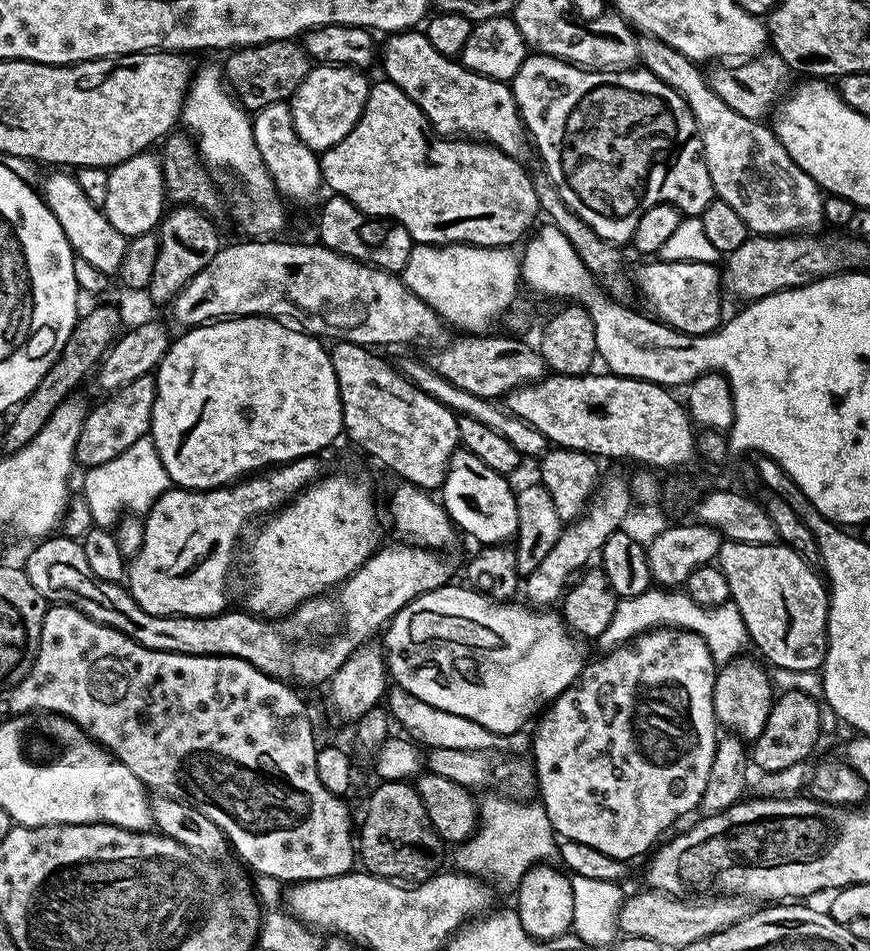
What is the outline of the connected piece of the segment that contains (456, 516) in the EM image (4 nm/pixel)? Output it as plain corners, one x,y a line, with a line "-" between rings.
458,450
448,459
448,473
444,475
442,507
457,529
477,540
477,545
503,544
511,541
518,530
518,510
516,509
516,492
508,485
509,477
502,472
490,470
486,462
469,452

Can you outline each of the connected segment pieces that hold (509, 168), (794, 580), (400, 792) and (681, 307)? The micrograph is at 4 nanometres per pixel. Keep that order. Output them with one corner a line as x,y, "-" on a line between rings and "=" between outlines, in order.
380,78
380,81
373,83
368,90
368,101
364,107
364,113
360,116
359,122
332,148
323,149
319,157
320,174
325,185
332,187
331,191
338,196
344,196
358,210
362,210
368,216
379,216
394,220
396,223
406,226
406,230
412,235
417,245
434,244
443,246
445,244
474,244
482,248
498,248
501,246
512,246
512,243
527,230
537,223
536,216
541,215
538,194
533,177
528,177
528,172
519,163
515,156
508,156
499,148
493,148
487,142
477,142
472,138
449,138
441,134
428,123
428,119
422,114
422,110
416,105
406,93
398,86
394,86
387,78
=
733,540
721,543
720,554
718,557
718,567
720,573
726,578
728,583
728,595
731,603
738,606
740,617
744,620
744,631
749,641
756,643
756,648
773,664
776,668
781,668
784,672
812,672
823,669
824,655
828,649
828,602
830,594
826,589
825,583
815,576
813,565
802,562
802,558
798,558
798,554
794,554
794,550
790,550
784,544
779,542
775,544
763,544
762,546
754,546
753,544
739,544
=
385,780
377,784
368,800
364,821
358,824
358,860
363,871
399,882
430,879
442,868
442,841
426,814
426,806
422,806
422,798
415,787
404,780
=
653,259
640,272
640,292
652,300
651,311
668,327
687,336
706,336
715,332
722,323
720,292
722,272
716,264
703,264
689,260

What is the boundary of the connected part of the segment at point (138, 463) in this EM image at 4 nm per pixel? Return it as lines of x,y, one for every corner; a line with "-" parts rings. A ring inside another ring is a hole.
151,435
138,438
134,446
126,446
126,450
110,458
110,462
100,464
97,468
89,468
83,474
82,496
91,512
91,523
98,528
111,529
120,520
123,512
147,513
154,501
170,487
166,466
162,466
162,458
158,458
158,450

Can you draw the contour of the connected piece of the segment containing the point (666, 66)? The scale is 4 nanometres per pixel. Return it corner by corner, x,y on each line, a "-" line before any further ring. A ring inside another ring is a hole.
641,35
638,60
659,80
669,84
694,114
704,147
702,155
712,179
712,191
738,210
738,218
746,222
749,233
758,236
812,234
819,229
816,228
819,224
825,223
821,188
806,170
796,165
790,154
786,154
782,142
769,125
767,128
767,123
742,118
742,114
730,110
713,91
711,83
707,79
704,81
694,61
666,46
666,42

